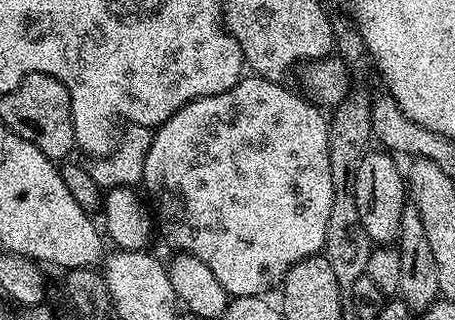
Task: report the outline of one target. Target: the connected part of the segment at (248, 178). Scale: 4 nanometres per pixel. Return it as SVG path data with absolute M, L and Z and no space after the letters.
M242 76L235 87L231 87L219 95L200 97L198 101L187 103L179 111L175 111L175 115L171 115L171 119L156 126L149 150L146 153L142 173L143 189L145 187L144 192L147 197L147 192L149 192L148 200L151 202L152 212L155 214L159 233L169 237L170 243L175 247L174 250L195 255L195 259L203 259L203 263L207 263L207 267L211 267L215 279L219 279L219 283L223 283L230 298L259 297L268 294L270 292L268 289L273 289L276 285L278 288L284 282L287 271L291 271L291 267L295 267L295 263L308 257L318 256L325 247L325 236L332 205L331 164L328 155L329 122L326 114L312 100L306 99L300 92L292 93L291 90L284 89L283 86L281 81L268 81L266 77Z

